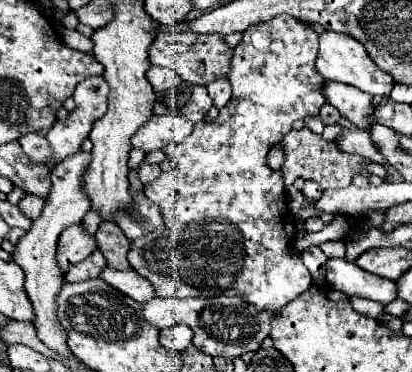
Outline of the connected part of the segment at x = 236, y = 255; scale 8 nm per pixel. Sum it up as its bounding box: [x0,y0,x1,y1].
[127,16,327,310]

